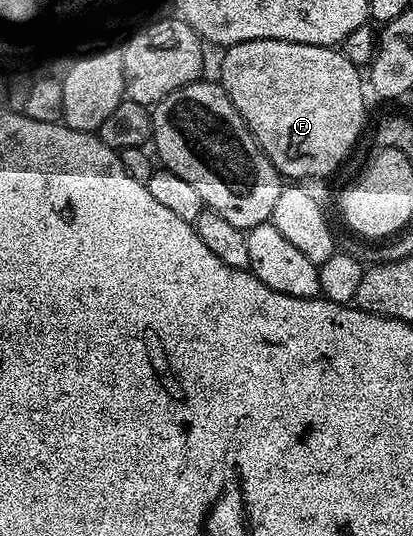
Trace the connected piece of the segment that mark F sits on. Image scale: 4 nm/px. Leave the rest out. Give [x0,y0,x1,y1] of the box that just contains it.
[217,40,367,182]

